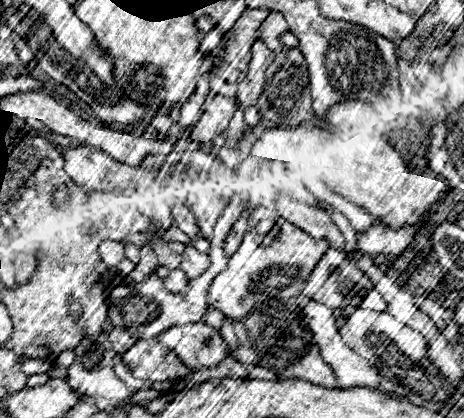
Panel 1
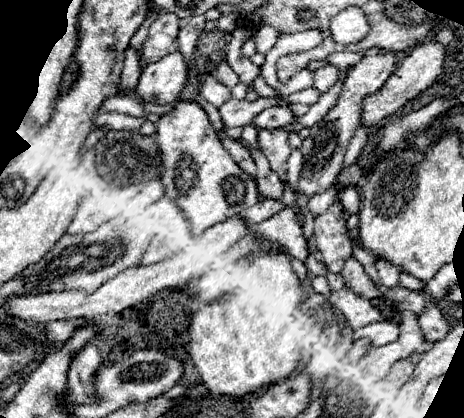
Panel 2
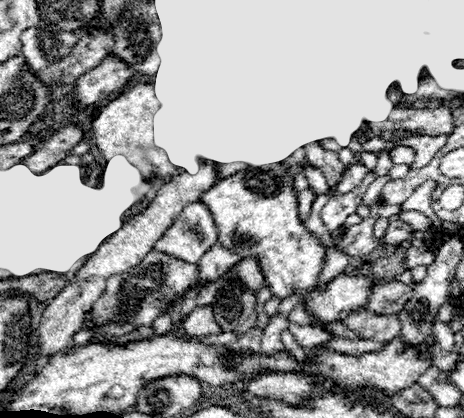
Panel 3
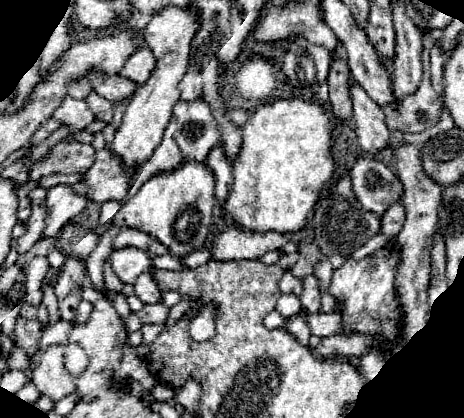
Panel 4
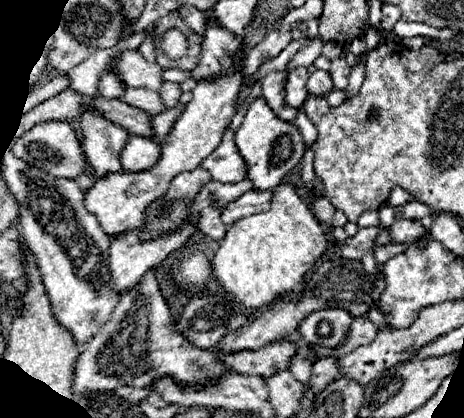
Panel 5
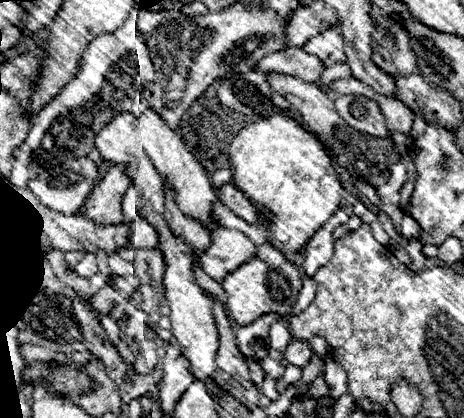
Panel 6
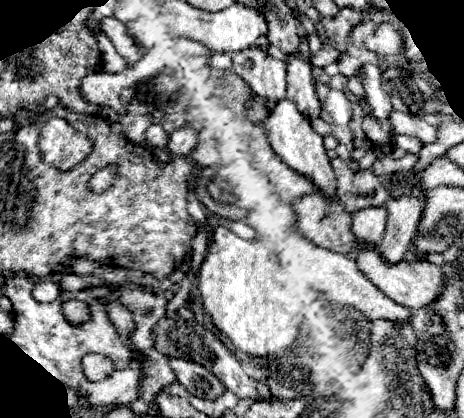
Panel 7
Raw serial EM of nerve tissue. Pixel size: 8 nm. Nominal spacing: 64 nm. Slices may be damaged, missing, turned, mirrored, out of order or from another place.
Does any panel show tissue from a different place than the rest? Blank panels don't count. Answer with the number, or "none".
none

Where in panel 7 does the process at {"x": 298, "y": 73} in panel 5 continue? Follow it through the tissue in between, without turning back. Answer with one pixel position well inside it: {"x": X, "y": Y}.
{"x": 204, "y": 155}

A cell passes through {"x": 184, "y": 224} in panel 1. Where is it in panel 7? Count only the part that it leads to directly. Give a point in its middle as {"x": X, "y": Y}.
{"x": 183, "y": 139}

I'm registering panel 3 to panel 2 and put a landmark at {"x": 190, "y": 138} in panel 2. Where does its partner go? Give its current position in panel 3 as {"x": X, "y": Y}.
{"x": 279, "y": 248}

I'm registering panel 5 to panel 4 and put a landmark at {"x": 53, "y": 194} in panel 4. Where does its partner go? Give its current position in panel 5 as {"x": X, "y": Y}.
{"x": 211, "y": 19}

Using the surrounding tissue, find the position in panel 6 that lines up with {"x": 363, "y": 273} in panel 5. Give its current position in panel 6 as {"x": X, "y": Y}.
{"x": 388, "y": 176}

